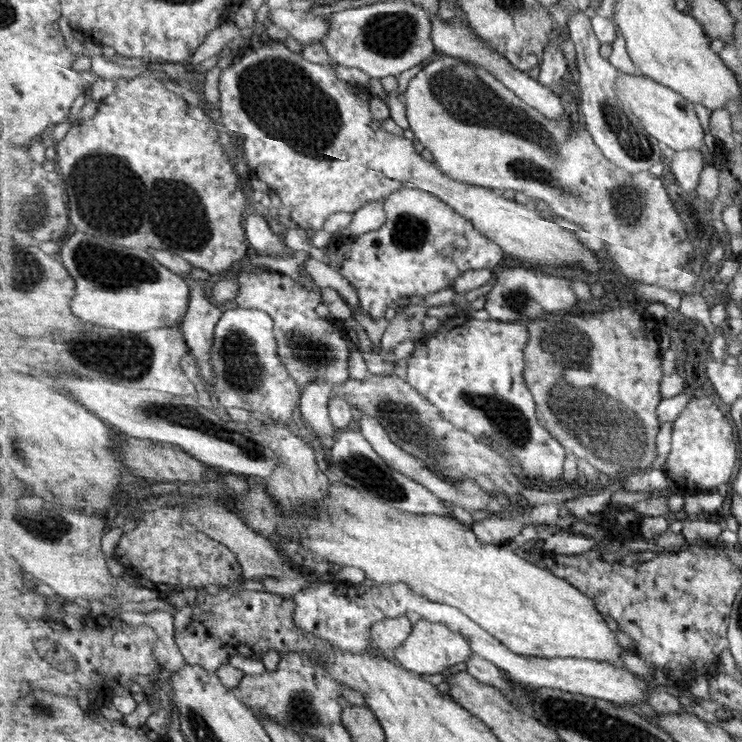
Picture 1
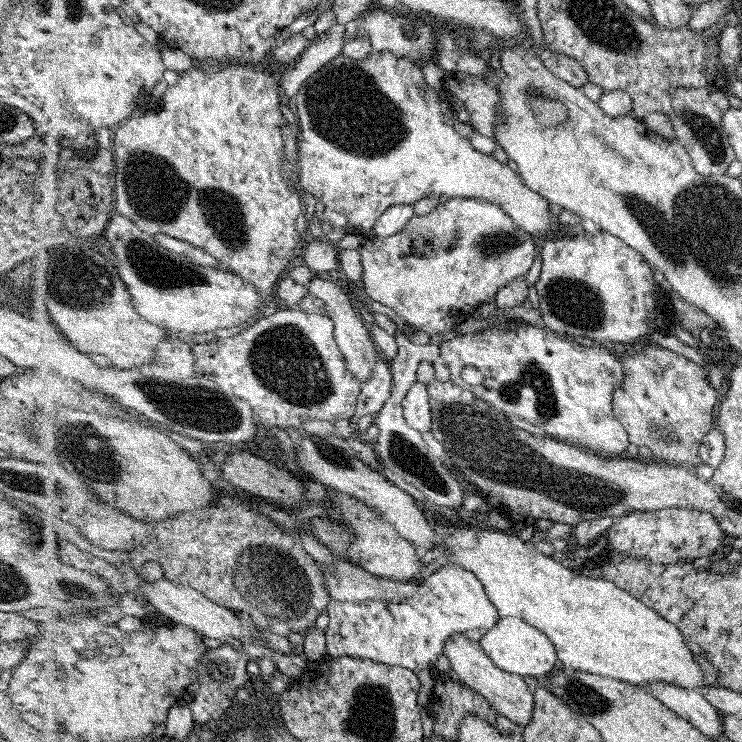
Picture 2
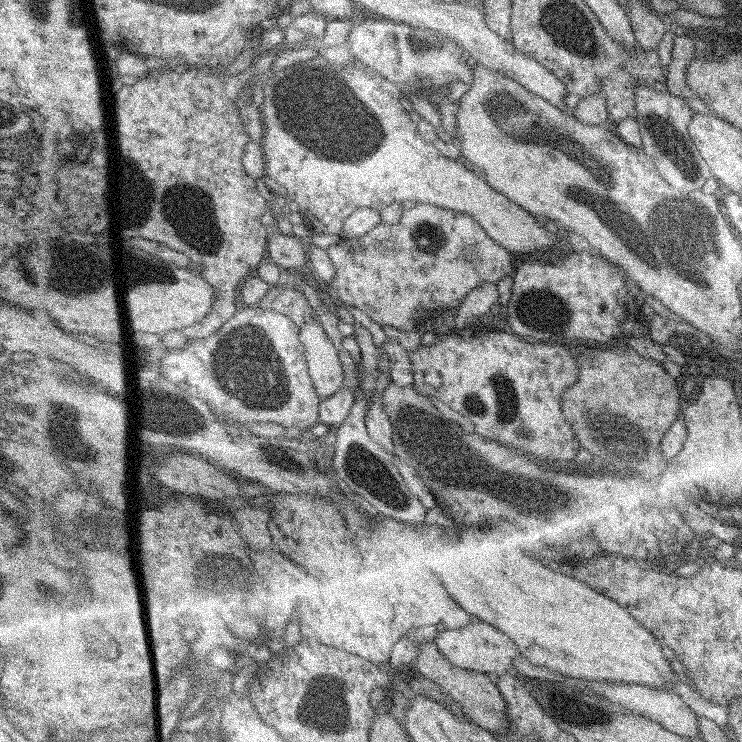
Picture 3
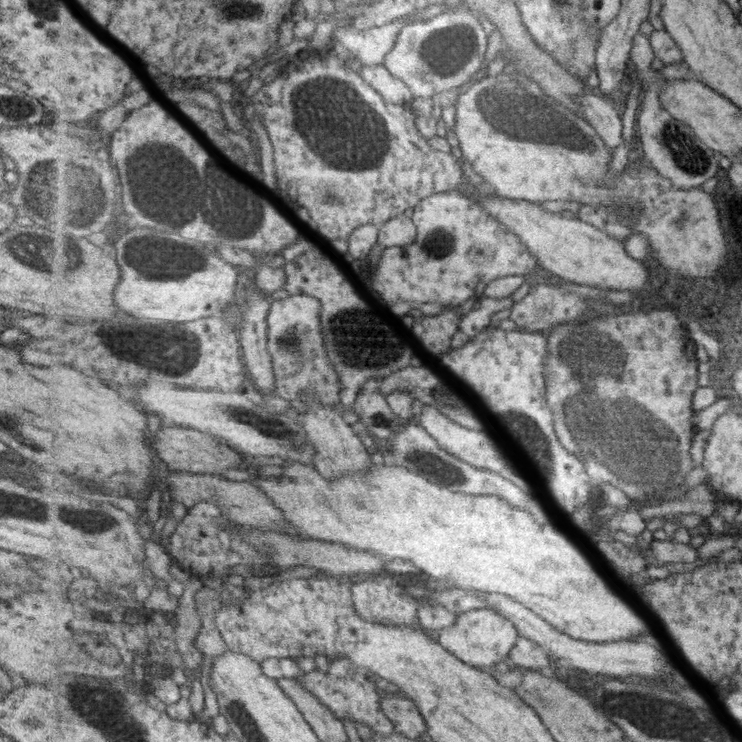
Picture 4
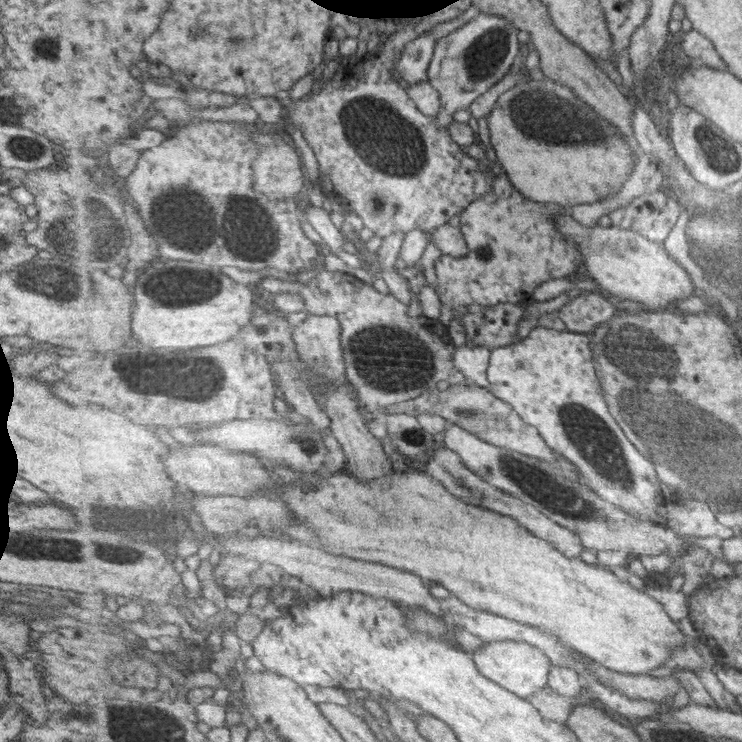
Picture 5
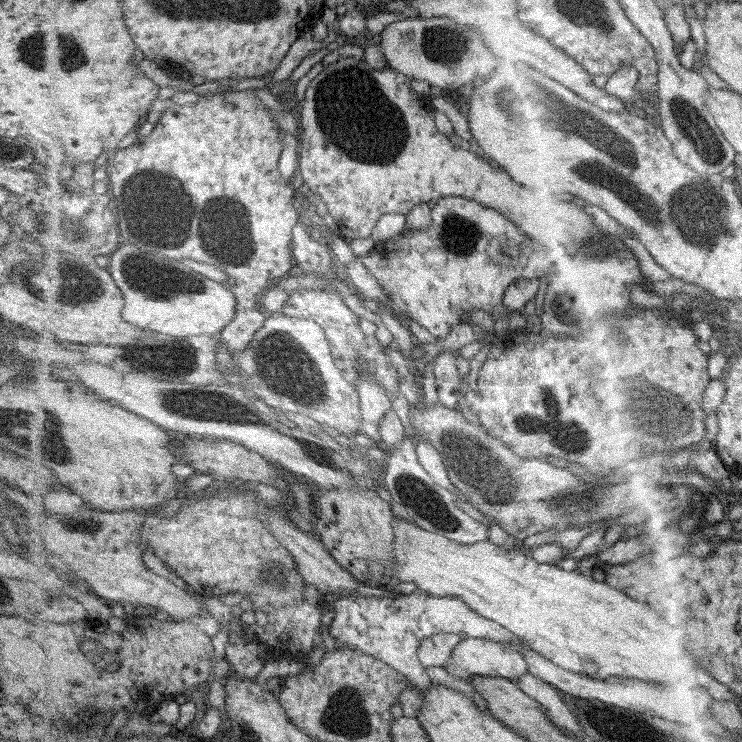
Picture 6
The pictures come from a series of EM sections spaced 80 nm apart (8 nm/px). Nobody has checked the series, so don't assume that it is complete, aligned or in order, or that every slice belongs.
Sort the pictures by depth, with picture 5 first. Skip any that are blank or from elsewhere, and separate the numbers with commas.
5, 4, 1, 6, 3, 2

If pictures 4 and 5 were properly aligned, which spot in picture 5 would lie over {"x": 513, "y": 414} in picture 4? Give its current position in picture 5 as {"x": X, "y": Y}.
{"x": 579, "y": 405}

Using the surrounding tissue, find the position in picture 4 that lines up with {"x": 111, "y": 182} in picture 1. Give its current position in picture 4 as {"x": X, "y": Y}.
{"x": 169, "y": 169}

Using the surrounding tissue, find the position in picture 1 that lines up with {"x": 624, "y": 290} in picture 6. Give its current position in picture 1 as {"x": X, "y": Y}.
{"x": 585, "y": 297}

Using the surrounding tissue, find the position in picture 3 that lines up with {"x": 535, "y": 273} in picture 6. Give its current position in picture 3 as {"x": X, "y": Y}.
{"x": 500, "y": 276}

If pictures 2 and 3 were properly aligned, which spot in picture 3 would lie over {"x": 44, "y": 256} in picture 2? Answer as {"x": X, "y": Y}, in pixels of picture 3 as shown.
{"x": 46, "y": 252}

